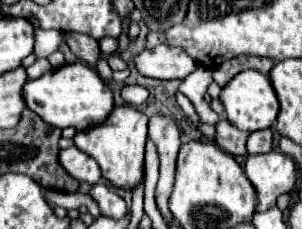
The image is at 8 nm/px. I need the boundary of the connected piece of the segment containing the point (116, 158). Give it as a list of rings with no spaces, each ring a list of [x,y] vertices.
[[[131,105],[115,107],[107,121],[101,125],[95,125],[91,129],[81,129],[75,133],[73,141],[75,147],[79,147],[83,153],[91,155],[99,167],[101,175],[111,181],[115,187],[133,189],[141,177],[143,177],[143,157],[145,157],[145,143],[147,143],[147,115],[139,113]]]

